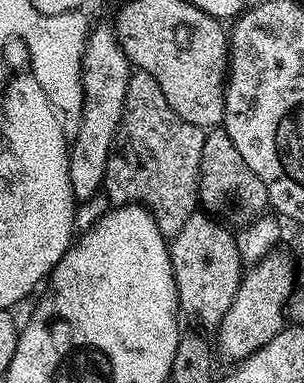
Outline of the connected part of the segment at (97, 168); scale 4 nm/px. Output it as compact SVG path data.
M109 22L108 24L102 23L99 27L91 26L86 36L86 48L82 58L82 119L78 122L78 131L73 135L68 147L72 193L75 200L89 201L103 190L108 157L114 146L114 135L118 131L118 123L122 120L122 110L126 104L131 74L132 64L122 51L115 28Z

